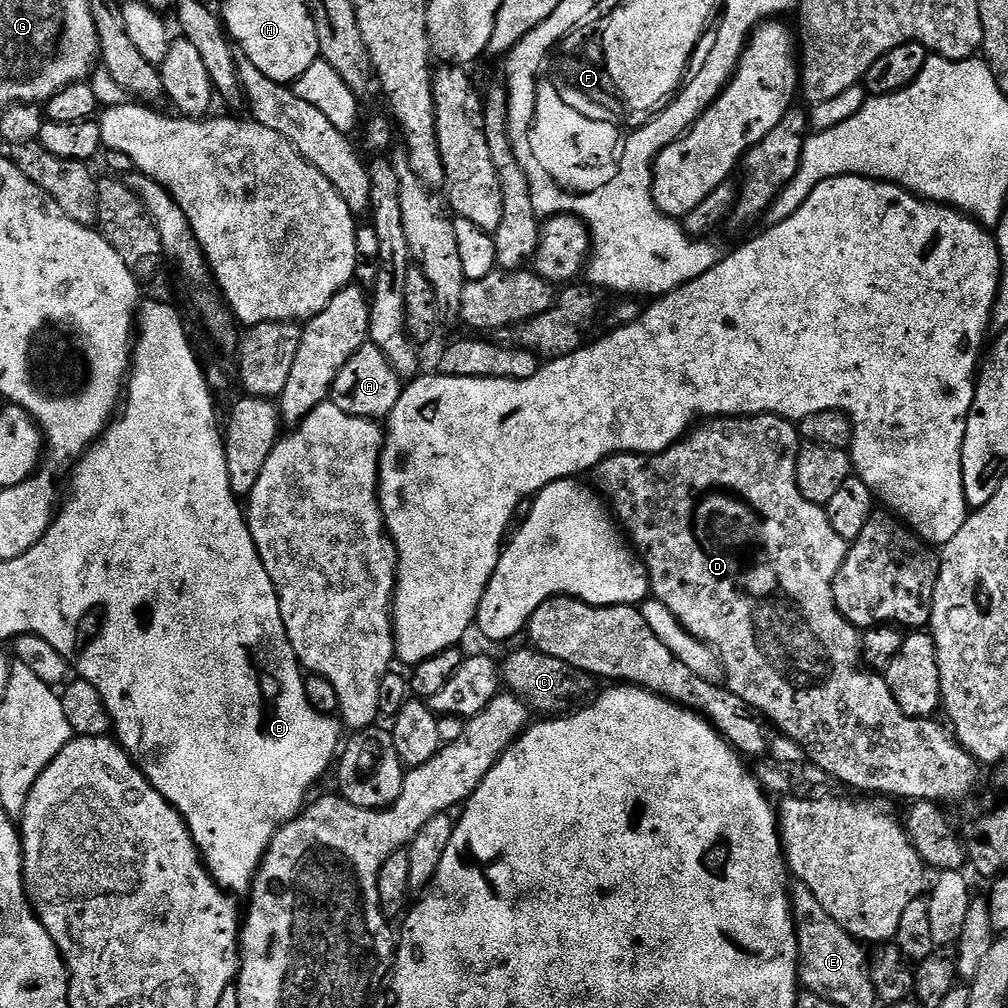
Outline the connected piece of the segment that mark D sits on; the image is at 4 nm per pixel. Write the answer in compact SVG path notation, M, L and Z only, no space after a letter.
M782 416L708 418L697 423L687 435L670 445L665 452L649 456L621 452L618 456L608 456L594 469L597 484L595 487L599 495L610 505L615 519L622 525L631 547L644 561L651 595L658 602L662 602L662 606L666 606L666 610L670 610L674 618L678 618L678 622L691 636L716 651L720 657L722 676L728 689L738 694L738 698L750 702L750 706L754 706L754 710L762 713L765 721L775 731L794 738L794 742L802 746L809 761L826 770L836 784L857 788L860 791L857 793L860 794L875 794L880 798L901 796L904 802L928 800L932 804L941 806L960 804L963 800L971 798L972 791L980 780L981 765L960 746L960 743L954 739L953 733L943 723L935 724L937 721L932 718L919 720L902 714L898 702L894 702L894 694L890 694L890 686L885 682L883 675L861 667L861 633L837 610L832 593L832 583L846 558L850 544L849 541L838 538L838 534L834 534L834 526L830 526L830 518L821 505L806 502L806 498L802 498L802 490L798 490L796 481L796 463L801 447L802 441L797 425Z

